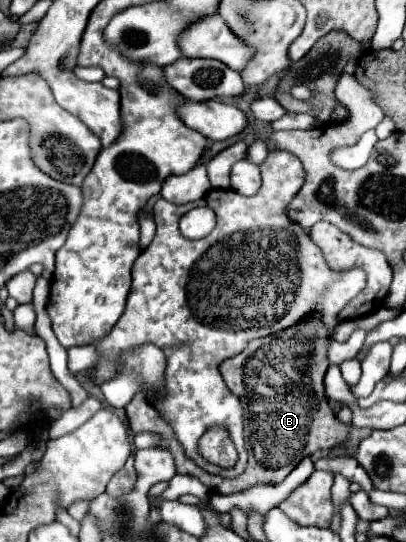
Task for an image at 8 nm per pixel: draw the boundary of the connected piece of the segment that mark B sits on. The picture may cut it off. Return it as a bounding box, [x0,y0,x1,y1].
[125,312,347,494]

